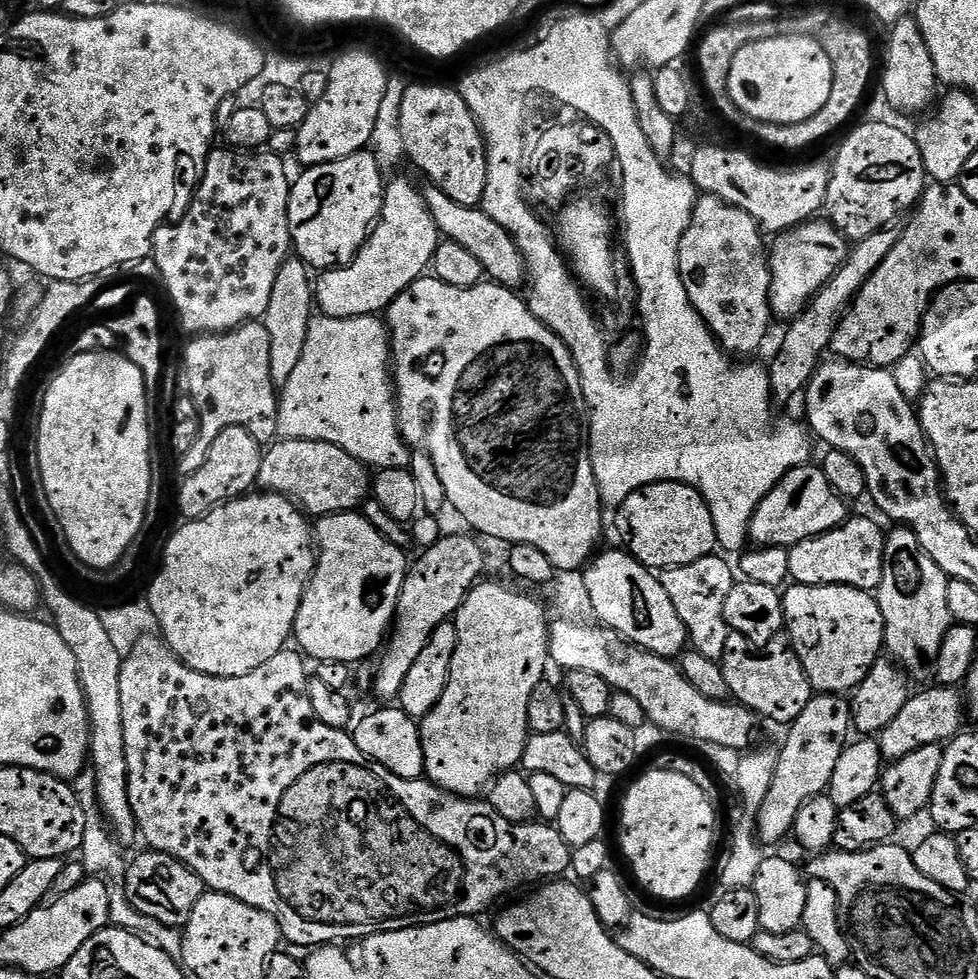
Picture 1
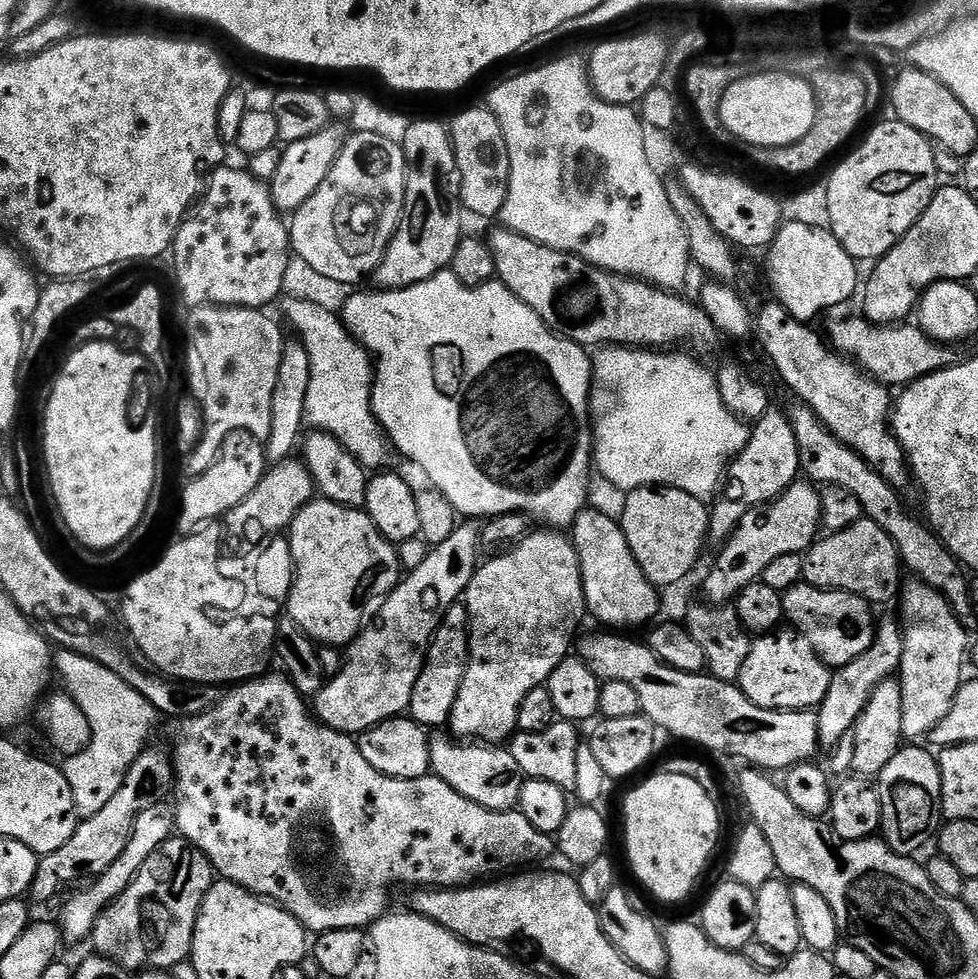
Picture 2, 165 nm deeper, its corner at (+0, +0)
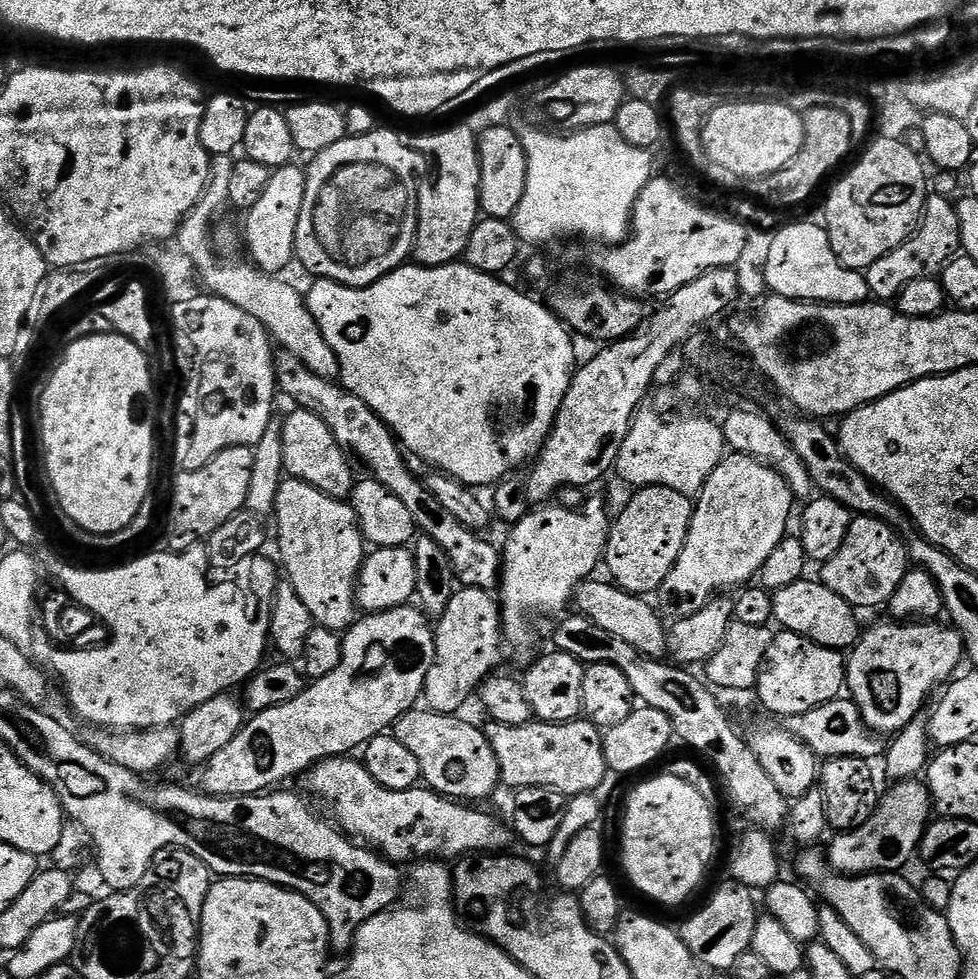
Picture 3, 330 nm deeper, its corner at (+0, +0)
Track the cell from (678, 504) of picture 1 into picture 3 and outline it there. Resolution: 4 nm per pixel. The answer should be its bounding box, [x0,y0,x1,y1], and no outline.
[603,484,693,598]

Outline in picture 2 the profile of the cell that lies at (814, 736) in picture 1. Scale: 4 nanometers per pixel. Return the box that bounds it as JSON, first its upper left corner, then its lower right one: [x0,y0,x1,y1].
[815,618,904,750]

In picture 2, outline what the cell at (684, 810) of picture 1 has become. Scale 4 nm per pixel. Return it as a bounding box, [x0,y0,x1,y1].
[624,770,720,904]

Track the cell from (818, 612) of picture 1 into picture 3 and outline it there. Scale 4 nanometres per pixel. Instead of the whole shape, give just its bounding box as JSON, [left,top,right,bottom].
[772,578,862,650]

